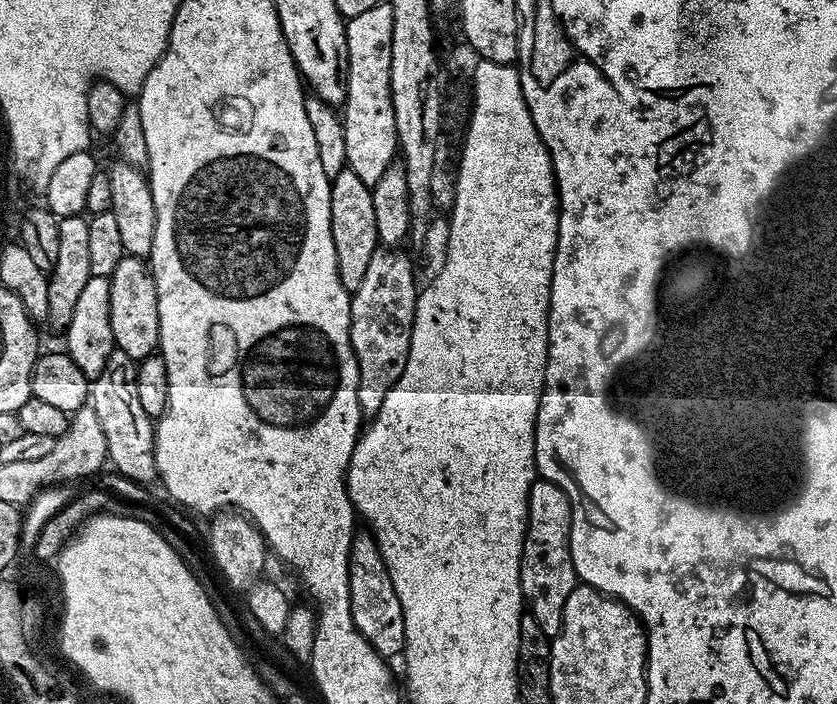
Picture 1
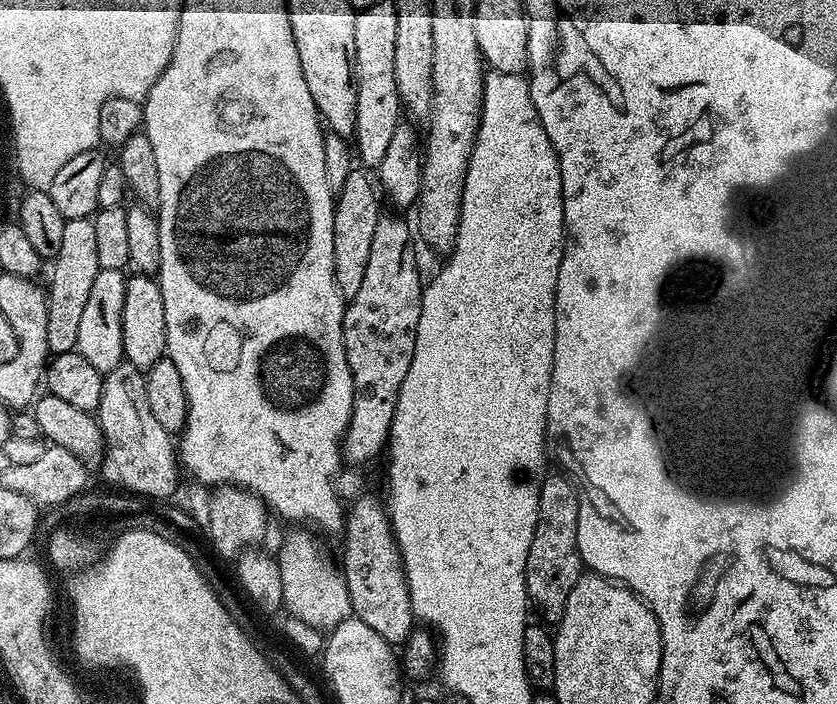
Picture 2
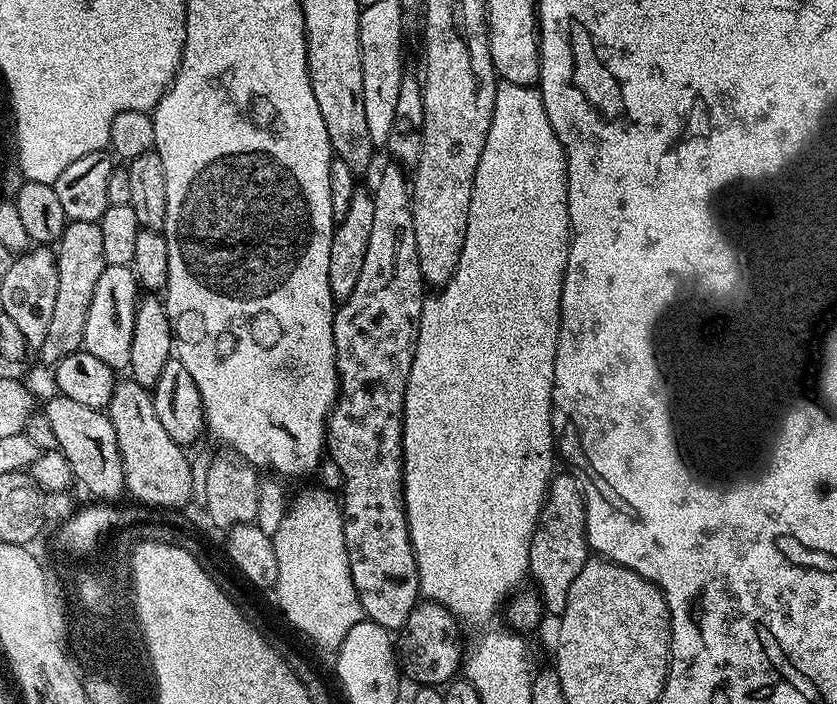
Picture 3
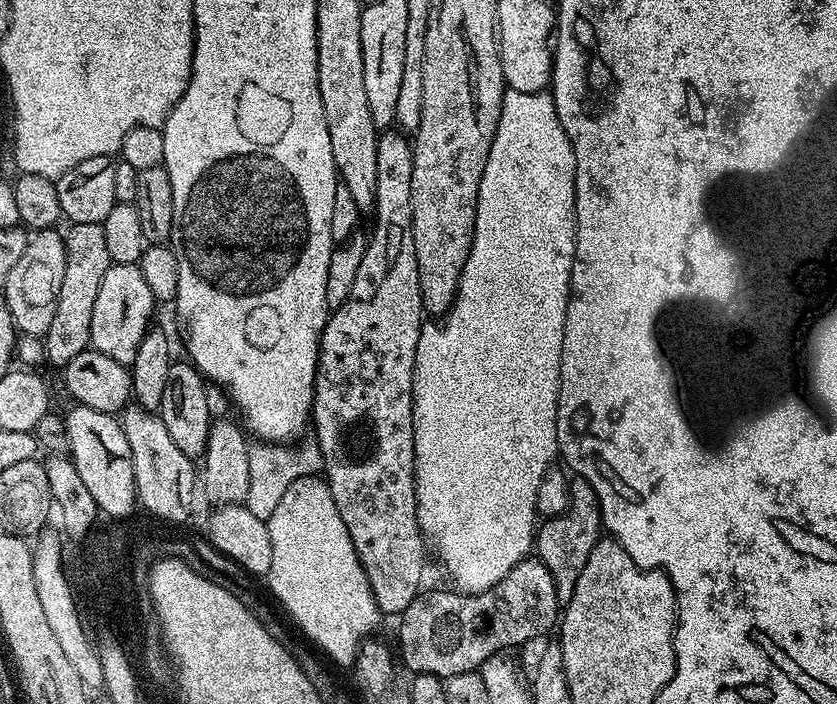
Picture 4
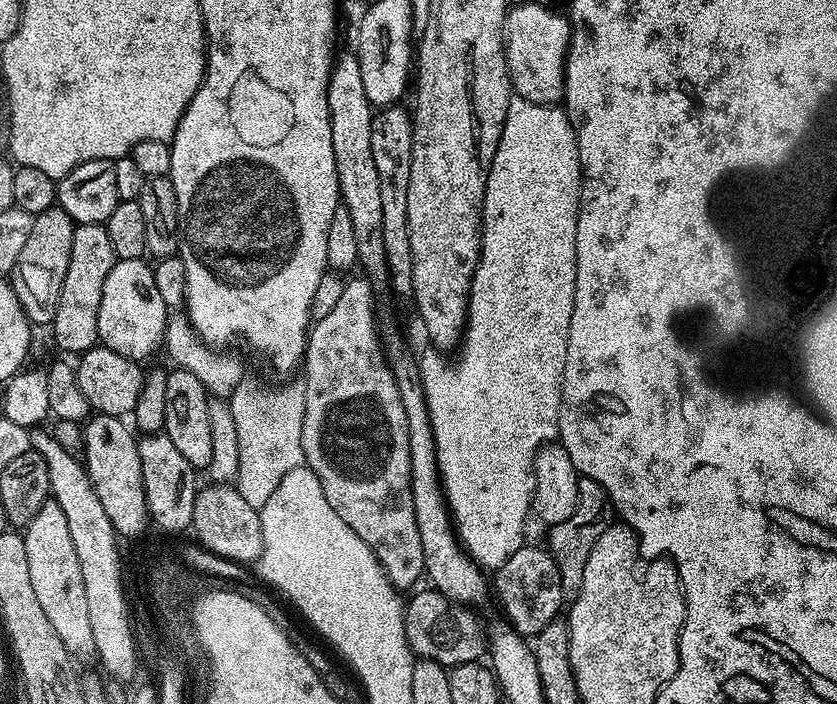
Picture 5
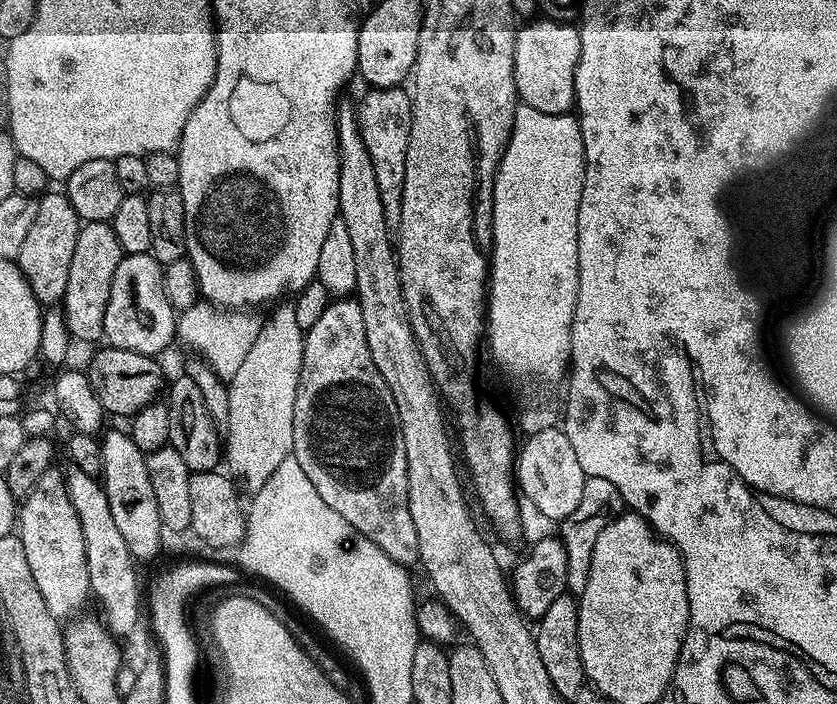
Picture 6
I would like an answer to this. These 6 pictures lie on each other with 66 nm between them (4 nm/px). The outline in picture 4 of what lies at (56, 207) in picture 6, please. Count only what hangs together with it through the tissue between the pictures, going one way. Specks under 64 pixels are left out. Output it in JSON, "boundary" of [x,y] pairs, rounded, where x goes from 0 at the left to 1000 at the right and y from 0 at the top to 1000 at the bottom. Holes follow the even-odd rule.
{"boundary":[[[67,324],[39,328],[33,338],[26,366],[17,372],[17,384],[2,399],[2,423],[12,440],[20,467],[30,477],[51,479],[65,457],[65,440],[69,440],[69,418],[74,412],[74,395],[79,389],[79,349],[76,337]]]}

